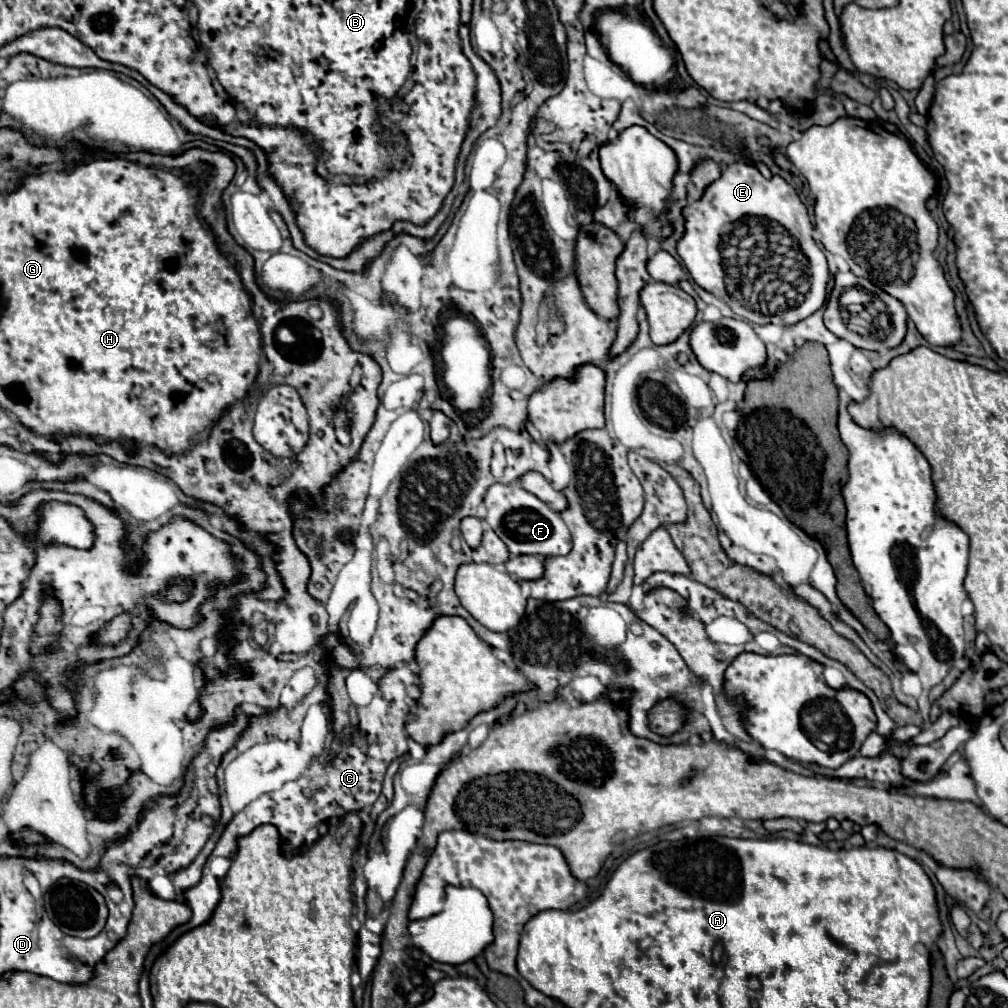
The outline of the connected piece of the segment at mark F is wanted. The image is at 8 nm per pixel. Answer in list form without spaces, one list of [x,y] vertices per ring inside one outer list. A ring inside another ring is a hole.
[[[494,484],[484,496],[486,522],[498,534],[498,538],[508,546],[512,556],[520,554],[540,554],[540,556],[560,556],[568,554],[572,548],[570,532],[558,512],[550,510],[542,500],[524,490],[522,486]]]

